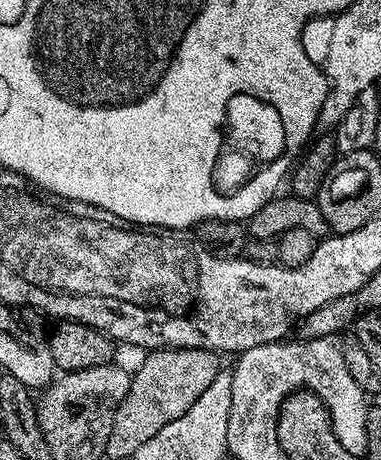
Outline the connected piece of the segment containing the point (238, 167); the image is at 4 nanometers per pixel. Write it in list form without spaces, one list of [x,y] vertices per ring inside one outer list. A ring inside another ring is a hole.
[[[235,94],[228,98],[222,113],[225,137],[231,139],[231,175],[237,177],[244,171],[250,177],[264,165],[280,162],[279,155],[288,154],[286,124],[282,112],[271,97],[253,97],[252,94]]]

